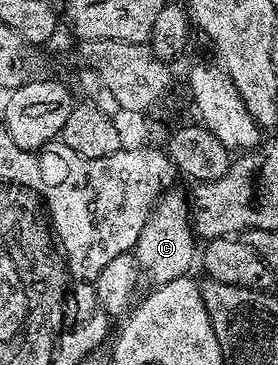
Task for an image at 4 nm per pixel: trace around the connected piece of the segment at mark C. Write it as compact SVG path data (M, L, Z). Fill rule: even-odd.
M164 192L151 208L145 228L137 236L134 248L135 262L139 265L142 277L155 286L163 286L169 280L177 280L188 273L191 265L197 262L197 235L189 221L189 202L179 194Z

